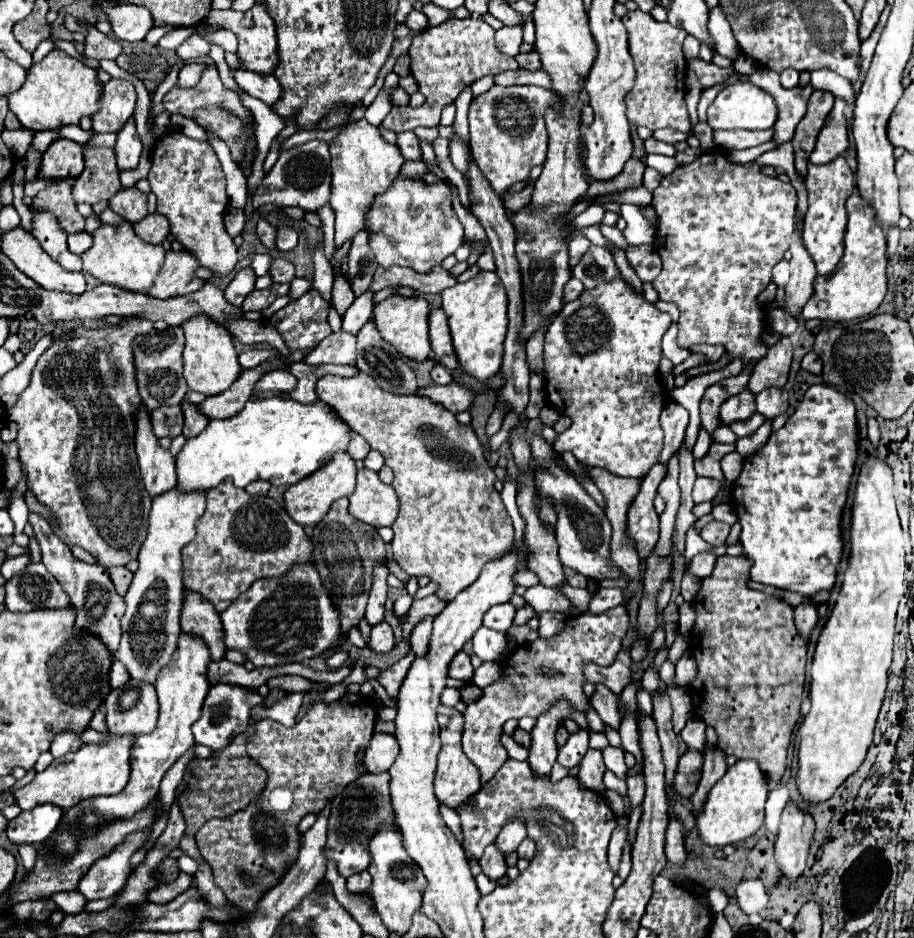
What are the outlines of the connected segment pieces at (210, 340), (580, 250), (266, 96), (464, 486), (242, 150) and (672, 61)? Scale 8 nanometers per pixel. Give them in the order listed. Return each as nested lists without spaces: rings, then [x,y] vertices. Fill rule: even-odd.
[[[196,316],[196,320],[188,320],[188,324],[184,324],[182,328],[186,336],[184,378],[188,382],[188,388],[204,396],[222,394],[232,386],[232,382],[238,380],[242,372],[230,332],[226,328],[220,328],[218,324],[212,324],[212,320],[208,320],[206,316]]]
[[[578,235],[569,243],[570,271],[572,271],[578,260],[587,252],[590,246],[590,241],[583,235]]]
[[[234,70],[232,74],[244,92],[262,100],[268,106],[274,106],[282,96],[282,86],[274,76],[260,76],[256,72],[244,72],[244,70]]]
[[[356,374],[352,378],[324,376],[316,384],[316,394],[326,404],[336,408],[338,416],[350,424],[374,450],[378,450],[386,464],[394,472],[394,490],[400,498],[400,514],[392,524],[394,560],[408,576],[428,576],[438,584],[436,596],[450,604],[456,594],[476,582],[486,562],[492,562],[508,550],[514,540],[512,520],[502,504],[500,492],[494,488],[494,470],[490,468],[484,446],[476,438],[472,424],[458,424],[456,416],[432,400],[420,400],[420,396],[398,396],[382,390],[368,374]]]
[[[206,64],[204,74],[198,82],[196,88],[180,88],[174,86],[166,96],[164,96],[164,106],[168,112],[172,114],[182,114],[186,118],[196,120],[206,132],[212,132],[216,138],[224,140],[232,152],[232,160],[236,164],[244,162],[246,158],[246,142],[250,142],[254,138],[254,134],[246,134],[244,128],[248,128],[248,124],[254,124],[254,116],[250,112],[250,108],[246,108],[240,100],[240,96],[232,90],[228,90],[218,74],[218,66],[216,64]]]
[[[642,10],[628,12],[622,22],[628,28],[628,46],[636,66],[636,84],[632,88],[632,94],[626,96],[628,120],[634,126],[646,126],[650,130],[676,128],[680,132],[688,132],[692,126],[684,104],[684,78],[688,62],[682,54],[686,32],[672,24],[656,22]]]

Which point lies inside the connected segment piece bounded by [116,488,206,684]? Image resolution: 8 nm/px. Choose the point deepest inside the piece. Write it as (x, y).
(151, 624)

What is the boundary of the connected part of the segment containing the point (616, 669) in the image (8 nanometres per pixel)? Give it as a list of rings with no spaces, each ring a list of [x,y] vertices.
[[[622,650],[616,658],[616,662],[608,668],[596,668],[594,664],[590,664],[584,672],[586,672],[586,678],[588,682],[592,684],[606,684],[608,688],[612,688],[612,692],[616,692],[618,696],[618,712],[624,714],[626,712],[626,706],[624,702],[620,700],[620,694],[622,690],[630,684],[632,680],[632,660],[630,660],[630,652],[628,650]]]

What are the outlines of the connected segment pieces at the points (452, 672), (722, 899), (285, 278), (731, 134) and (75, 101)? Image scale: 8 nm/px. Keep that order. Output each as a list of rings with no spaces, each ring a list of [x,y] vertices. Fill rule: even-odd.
[[[460,650],[452,658],[452,664],[448,666],[448,676],[456,678],[456,680],[462,680],[462,682],[470,682],[472,674],[474,674],[474,668],[470,664],[470,656],[464,650]]]
[[[712,888],[712,890],[708,890],[708,898],[710,898],[710,904],[712,904],[712,912],[722,914],[722,910],[728,904],[728,896],[720,888]]]
[[[274,258],[268,270],[272,282],[290,282],[294,280],[294,266],[292,262],[284,260],[284,258]]]
[[[774,128],[768,130],[714,130],[714,144],[722,150],[744,150],[772,140]]]
[[[52,50],[28,70],[24,86],[18,92],[8,94],[8,102],[22,128],[40,132],[78,124],[82,116],[92,116],[100,108],[100,96],[102,82],[98,80],[96,70],[88,68],[80,58],[72,58],[62,50]]]

